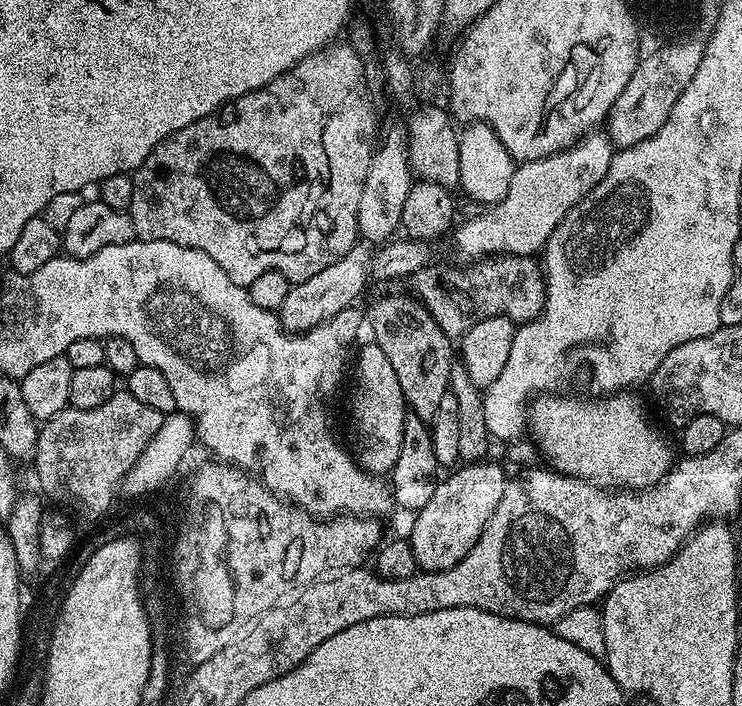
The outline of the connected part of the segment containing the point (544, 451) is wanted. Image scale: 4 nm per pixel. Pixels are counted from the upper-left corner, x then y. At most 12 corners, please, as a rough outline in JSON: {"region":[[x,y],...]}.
{"region":[[637,393],[540,394],[526,413],[552,471],[649,488],[674,463]]}

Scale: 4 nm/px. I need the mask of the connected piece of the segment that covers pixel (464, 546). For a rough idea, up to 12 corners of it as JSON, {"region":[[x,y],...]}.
{"region":[[468,462],[415,513],[417,569],[450,570],[479,542],[506,475]]}

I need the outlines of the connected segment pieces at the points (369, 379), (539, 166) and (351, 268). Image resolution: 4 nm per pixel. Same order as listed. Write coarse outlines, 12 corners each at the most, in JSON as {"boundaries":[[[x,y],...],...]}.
{"boundaries":[[[357,353],[356,460],[372,475],[398,460],[408,408],[394,368]],[[593,130],[515,165],[497,204],[457,227],[461,261],[535,257],[600,181]],[[371,243],[291,285],[278,313],[305,332],[353,307],[370,284]]]}

